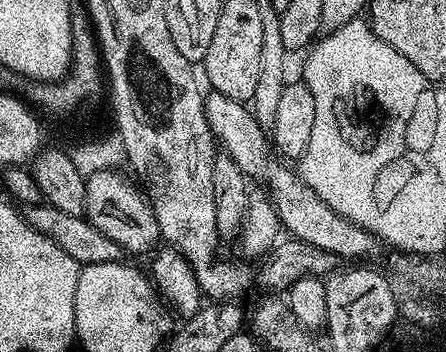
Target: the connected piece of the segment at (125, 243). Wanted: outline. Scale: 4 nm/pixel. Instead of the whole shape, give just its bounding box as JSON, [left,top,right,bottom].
[84,169,160,253]

